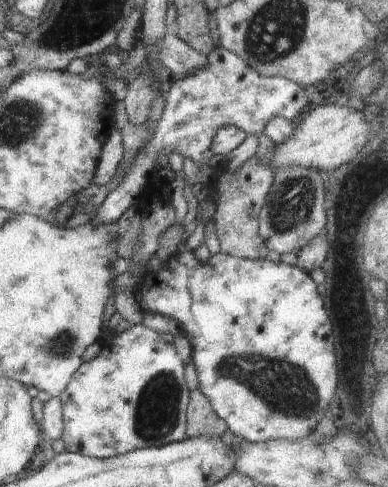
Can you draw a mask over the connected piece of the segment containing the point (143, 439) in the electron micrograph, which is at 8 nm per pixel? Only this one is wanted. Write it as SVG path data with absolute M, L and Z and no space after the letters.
M143 324L129 326L127 330L115 332L109 337L103 337L102 340L99 356L90 362L83 361L81 366L77 369L77 372L73 375L73 378L71 378L71 382L67 384L65 390L59 395L61 408L63 408L64 422L64 429L60 438L65 442L66 450L70 453L82 454L83 456L106 459L107 457L127 454L128 452L133 452L133 450L160 447L164 444L185 440L187 438L186 410L190 399L190 389L186 385L186 380L184 378L185 365L183 361L181 361L181 358L179 358L173 344L163 340L163 337L161 337L159 333Z

